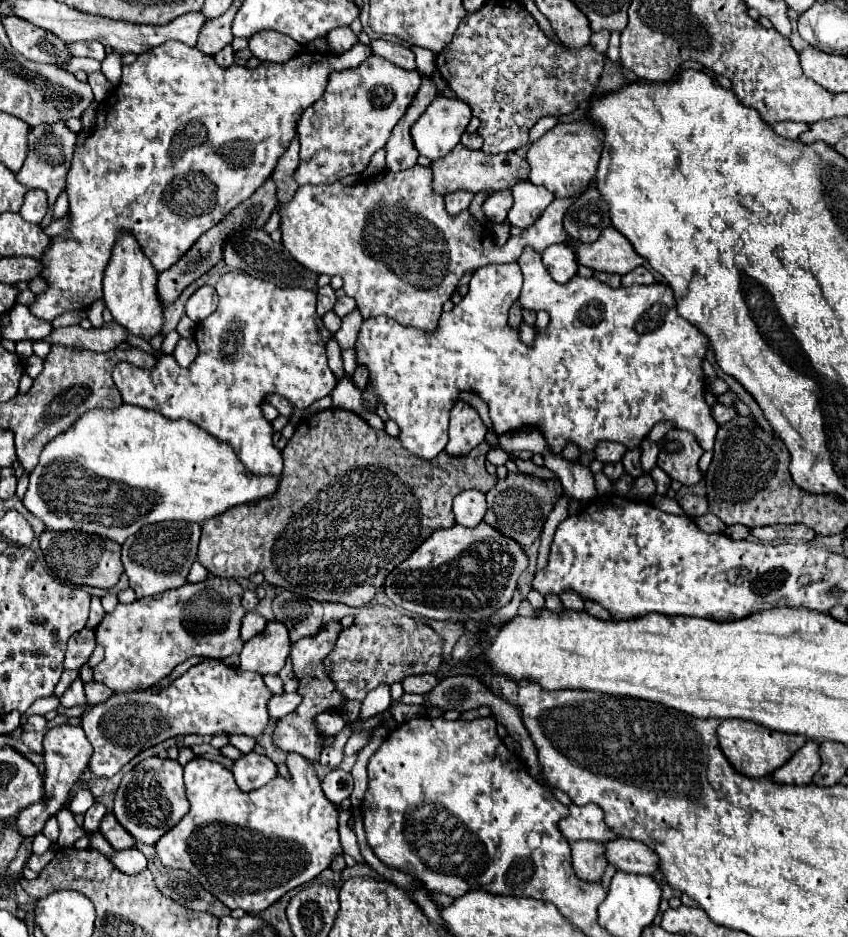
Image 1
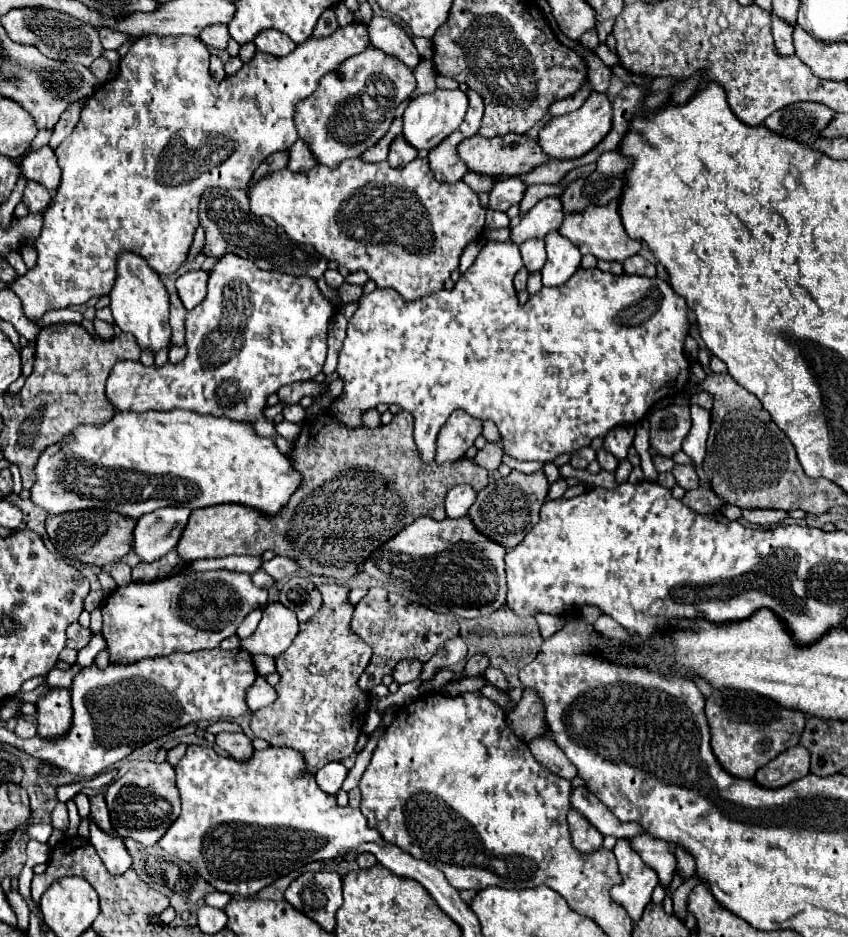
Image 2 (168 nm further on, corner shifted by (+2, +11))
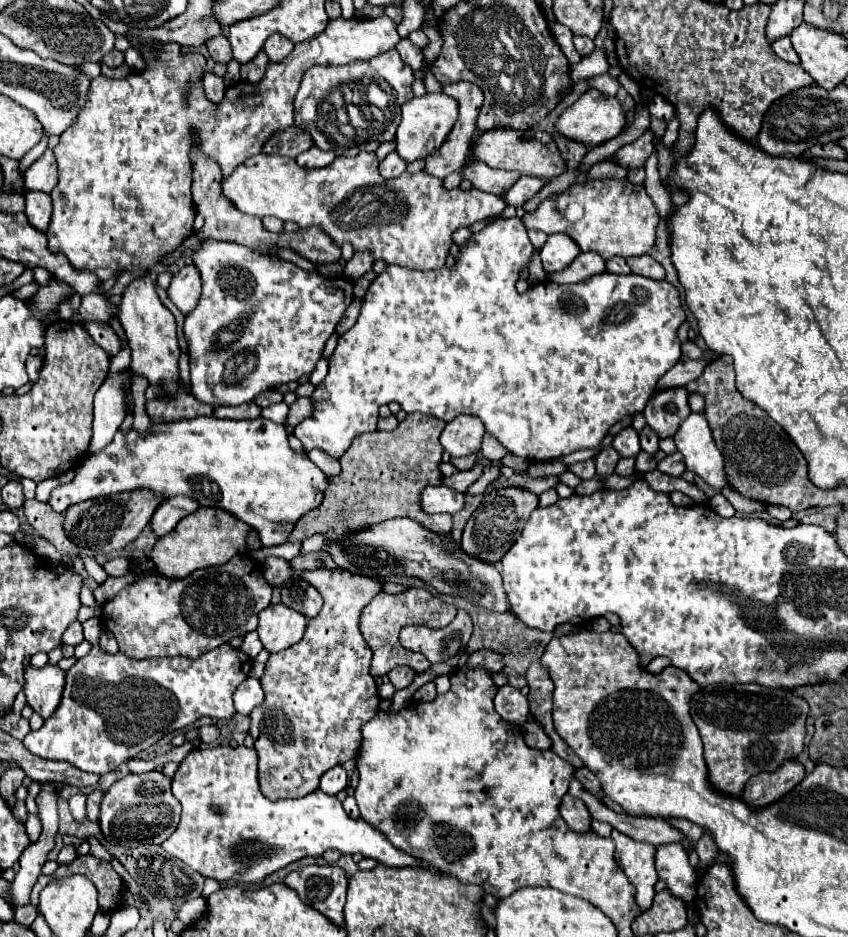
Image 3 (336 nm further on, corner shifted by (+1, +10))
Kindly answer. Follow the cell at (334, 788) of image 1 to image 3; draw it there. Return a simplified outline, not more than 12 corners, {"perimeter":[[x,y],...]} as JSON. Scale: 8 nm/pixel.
{"perimeter":[[342,765],[328,769],[322,775],[320,789],[336,795],[346,789],[348,775]]}

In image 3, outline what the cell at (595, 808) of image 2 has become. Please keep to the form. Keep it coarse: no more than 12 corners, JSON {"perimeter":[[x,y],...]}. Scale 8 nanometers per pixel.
{"perimeter":[[578,779],[568,793],[594,819],[636,841],[660,847],[686,839],[666,819],[632,817],[608,809]]}

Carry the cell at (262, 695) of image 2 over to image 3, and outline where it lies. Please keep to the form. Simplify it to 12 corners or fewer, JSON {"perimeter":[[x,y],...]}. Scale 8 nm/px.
{"perimeter":[[242,681],[234,691],[234,707],[240,715],[264,701],[260,681]]}

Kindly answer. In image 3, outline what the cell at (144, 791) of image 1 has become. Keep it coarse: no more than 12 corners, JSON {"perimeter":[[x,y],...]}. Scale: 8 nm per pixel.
{"perimeter":[[126,775],[104,795],[106,841],[160,845],[180,821],[170,779]]}

